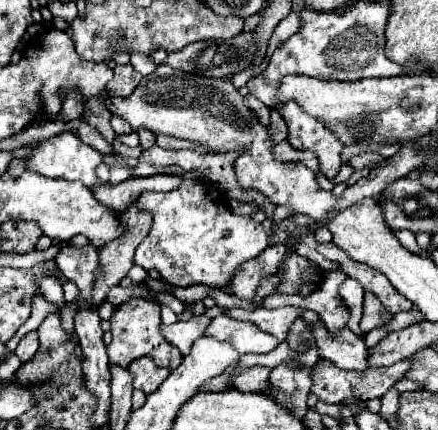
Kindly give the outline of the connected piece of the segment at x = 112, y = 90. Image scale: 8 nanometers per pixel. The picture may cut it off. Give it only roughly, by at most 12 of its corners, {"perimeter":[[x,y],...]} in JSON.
{"perimeter":[[117,65],[107,93],[129,97],[141,75],[131,65]]}

